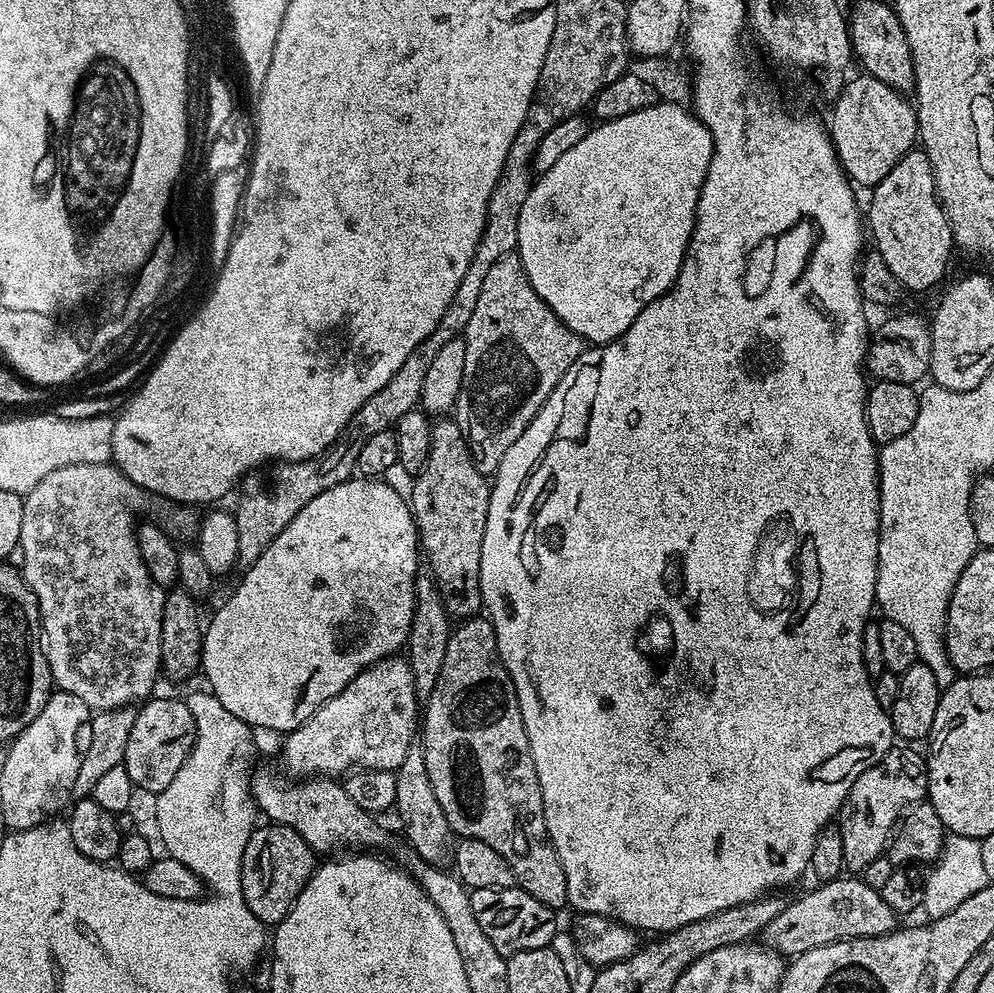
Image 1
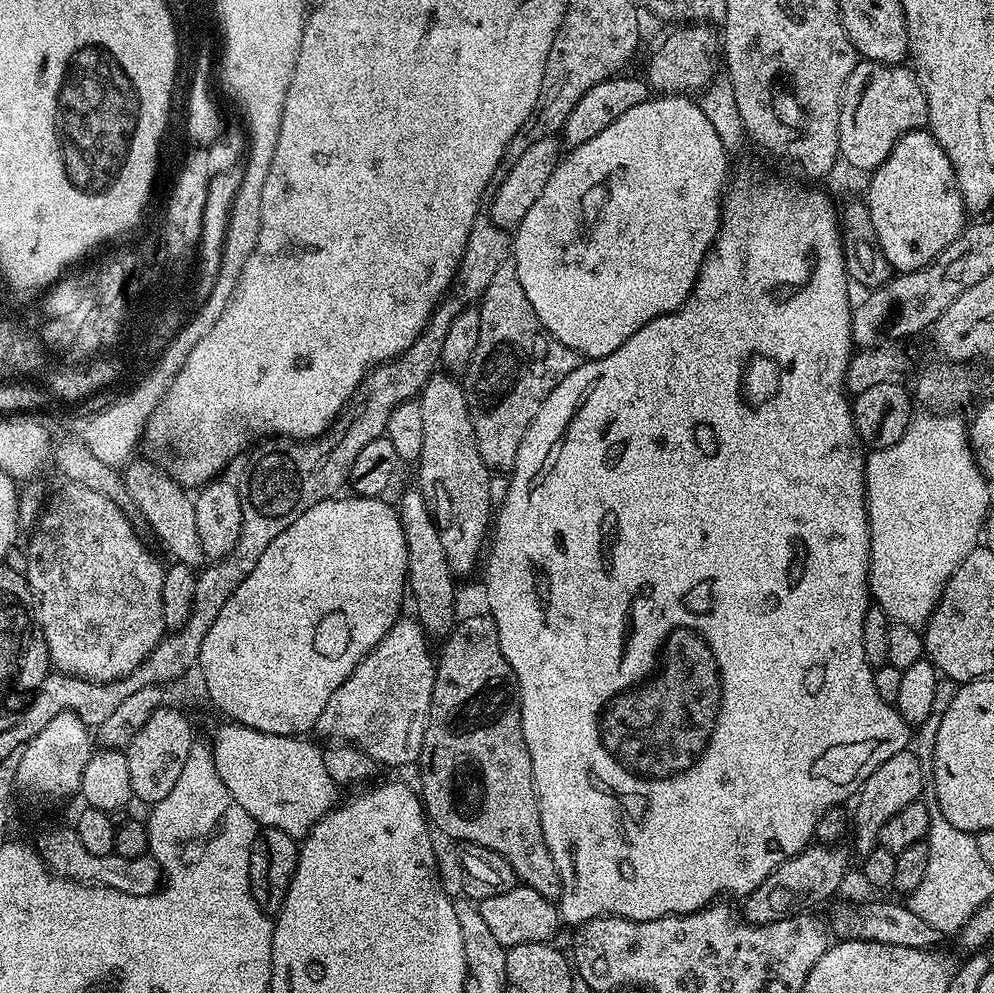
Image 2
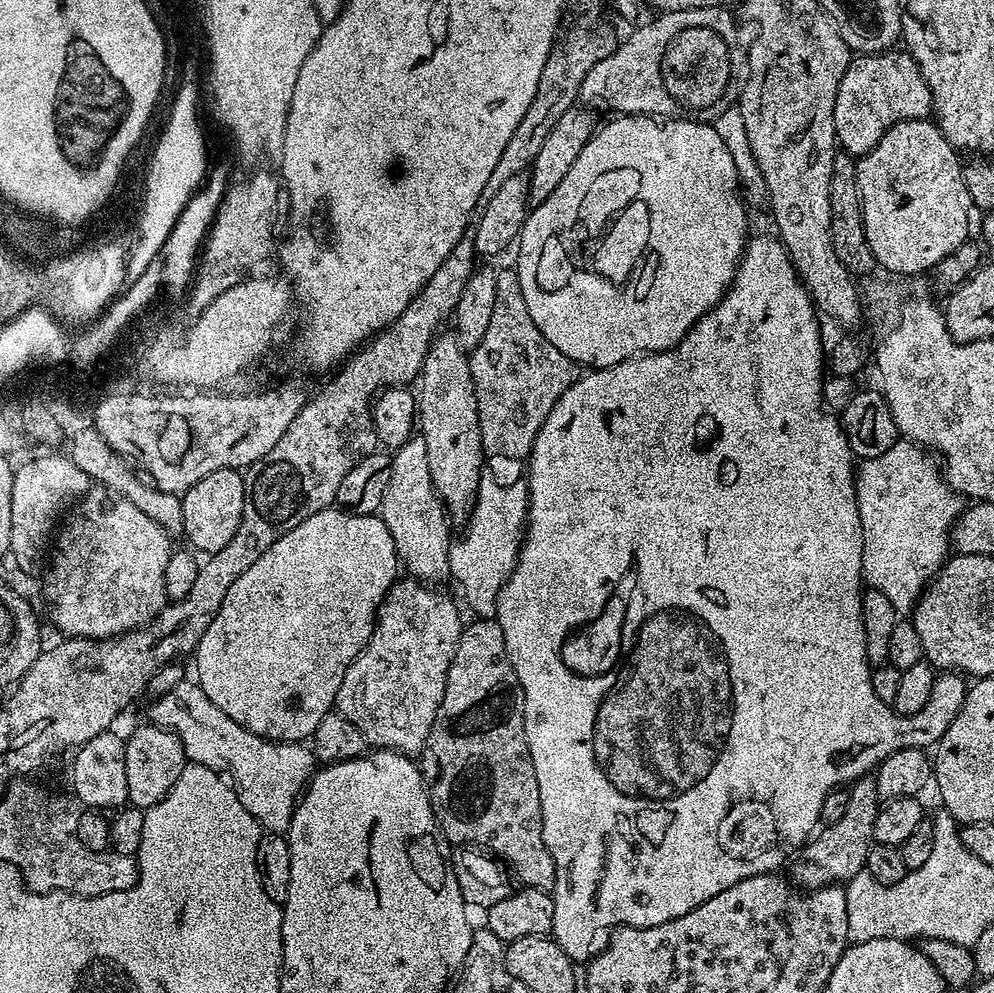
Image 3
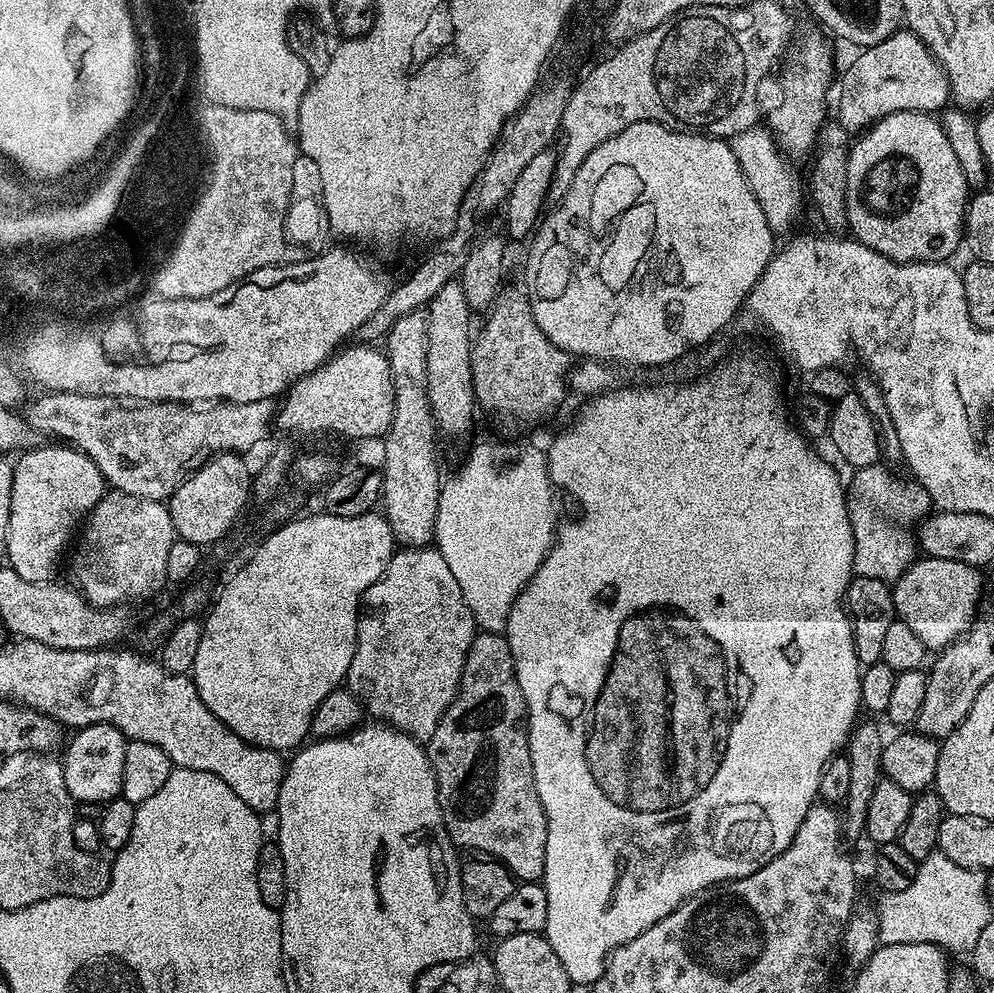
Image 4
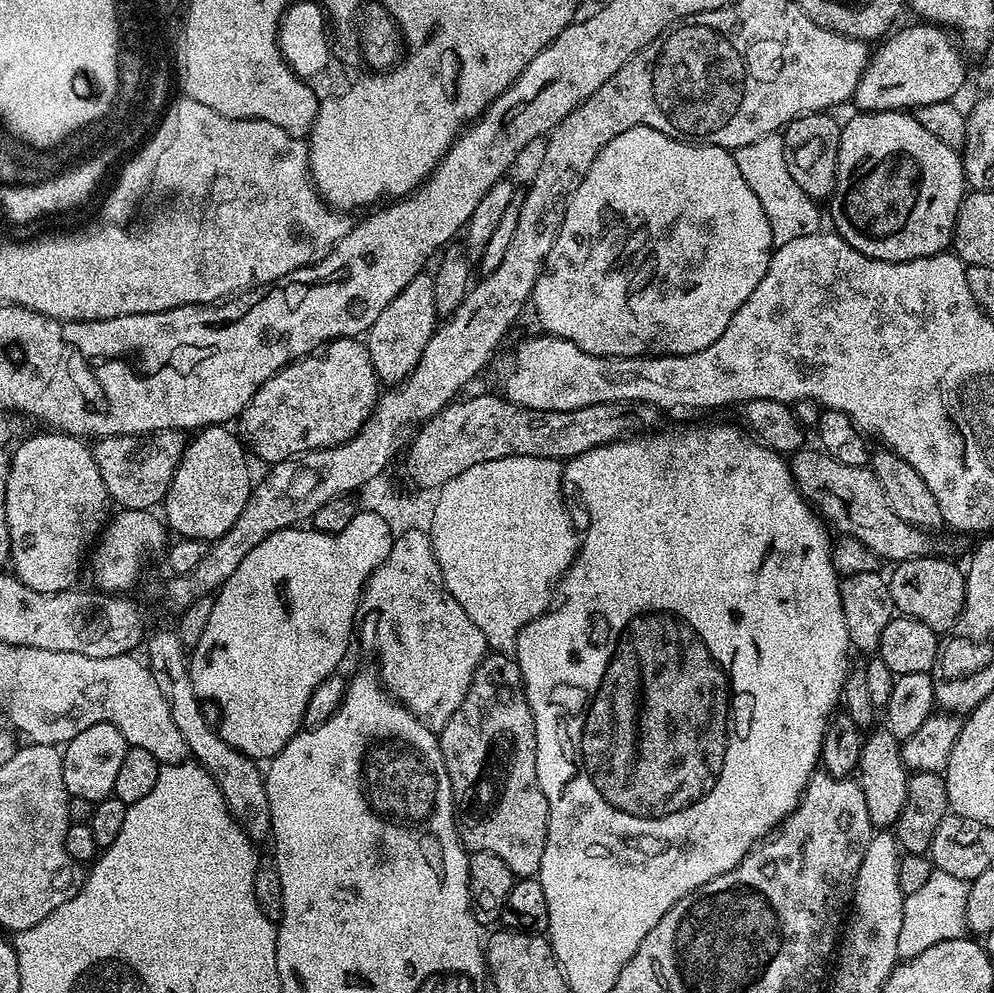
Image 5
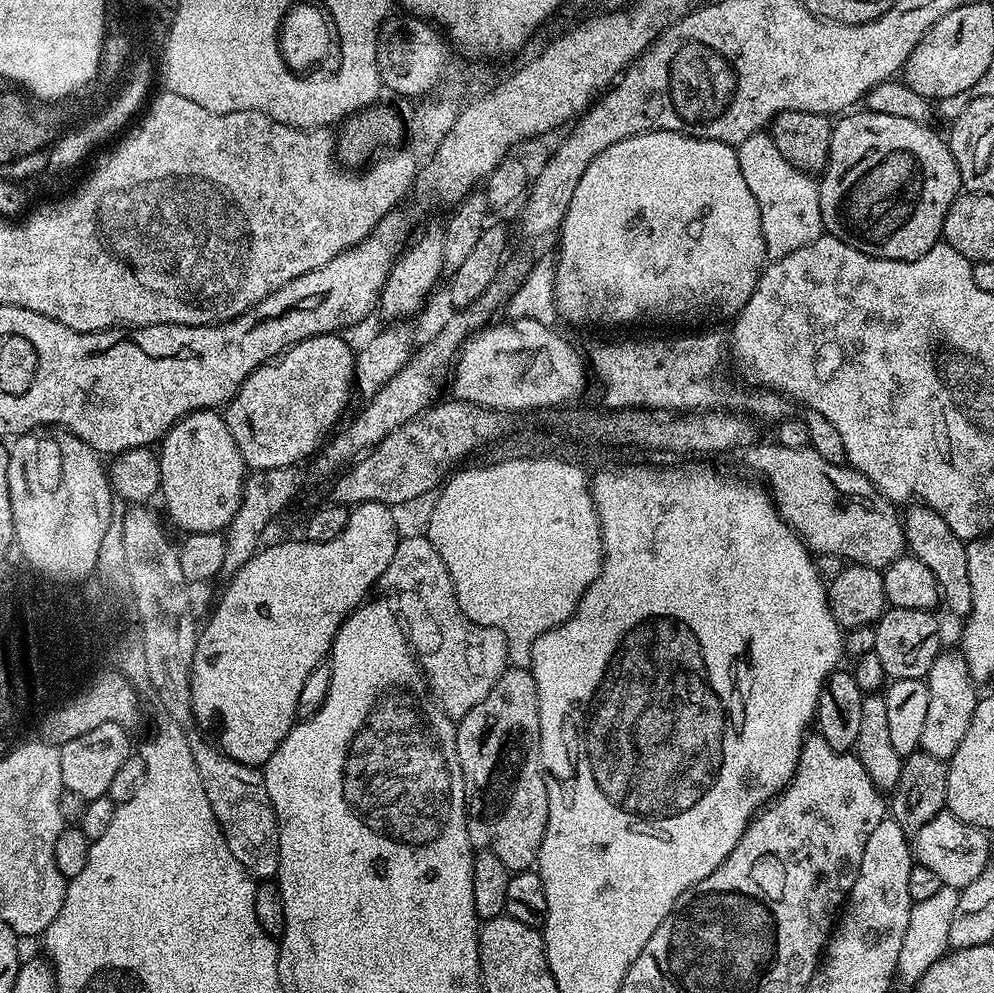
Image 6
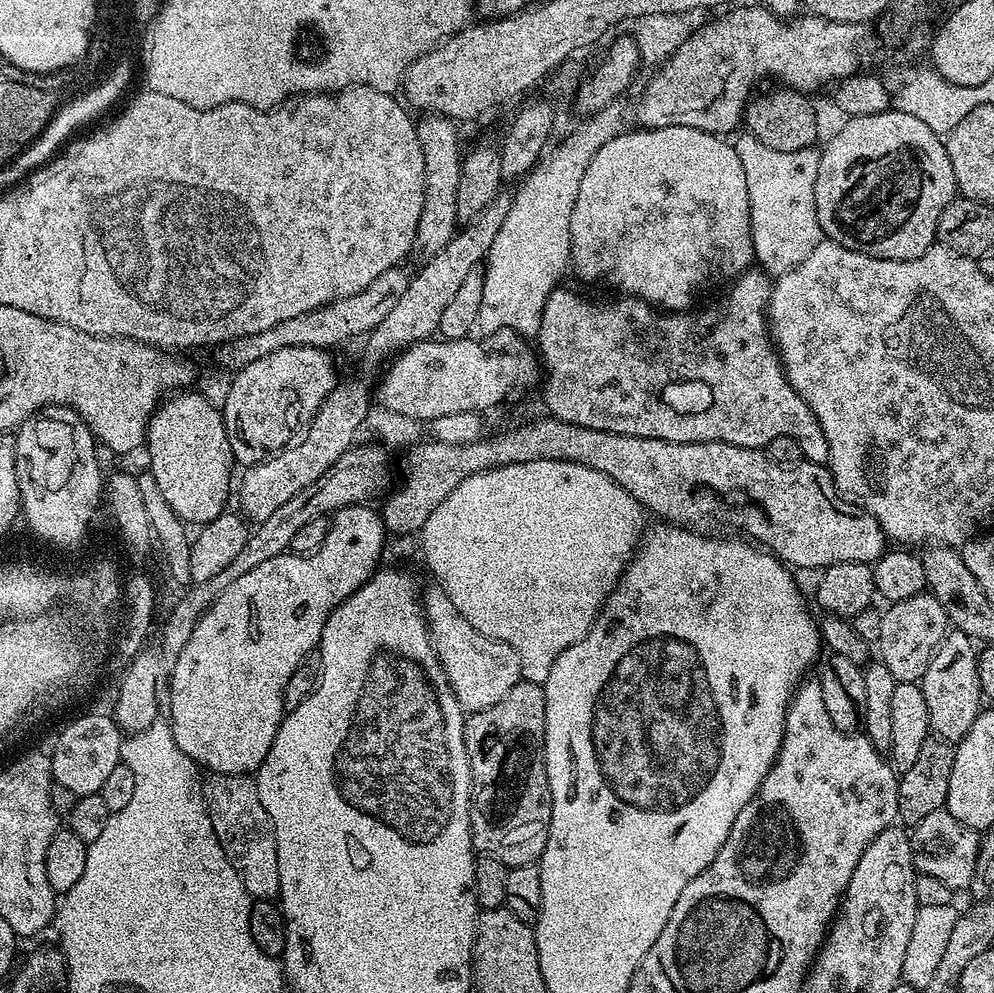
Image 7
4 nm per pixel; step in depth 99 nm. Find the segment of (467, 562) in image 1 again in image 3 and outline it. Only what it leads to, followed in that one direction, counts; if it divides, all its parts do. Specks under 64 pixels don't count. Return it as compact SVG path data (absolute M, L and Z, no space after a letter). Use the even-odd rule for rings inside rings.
M441 334L430 346L426 362L418 377L418 428L426 442L426 456L430 461L430 476L434 478L436 493L444 504L444 510L453 521L467 521L476 505L480 478L485 471L486 457L482 446L482 434L478 422L478 402L474 390L474 378L470 370L470 356L455 335Z

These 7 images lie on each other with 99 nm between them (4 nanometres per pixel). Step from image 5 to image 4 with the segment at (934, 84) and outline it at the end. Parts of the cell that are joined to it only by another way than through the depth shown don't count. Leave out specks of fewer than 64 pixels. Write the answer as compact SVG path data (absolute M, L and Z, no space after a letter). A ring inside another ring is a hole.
M897 30L890 33L882 42L863 49L861 56L844 72L844 77L839 77L840 101L835 101L834 112L837 112L838 123L849 134L859 134L872 125L877 124L882 118L886 118L895 112L927 112L936 114L949 103L950 93L948 79L944 71L940 69L940 63L932 56L921 40L910 30Z

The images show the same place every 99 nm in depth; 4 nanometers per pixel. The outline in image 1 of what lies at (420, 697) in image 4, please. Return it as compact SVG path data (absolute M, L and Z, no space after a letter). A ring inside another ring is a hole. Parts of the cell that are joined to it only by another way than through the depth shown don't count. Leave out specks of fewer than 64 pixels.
M407 659L380 660L362 670L362 674L358 674L343 690L334 694L334 698L330 698L318 710L314 710L314 714L306 718L302 726L283 737L283 771L292 778L340 778L353 770L365 768L395 772L398 766L402 766L406 750L410 750L410 746L417 743L418 721L421 716L422 704L417 697L414 674Z

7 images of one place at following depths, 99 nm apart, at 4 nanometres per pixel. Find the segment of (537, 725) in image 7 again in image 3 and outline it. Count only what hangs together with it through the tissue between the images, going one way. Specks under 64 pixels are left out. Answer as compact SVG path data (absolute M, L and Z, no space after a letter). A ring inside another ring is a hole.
M476 618L465 623L464 633L460 636L458 650L454 650L454 662L450 662L450 670L446 674L446 690L440 703L438 714L434 718L434 726L426 738L424 751L418 757L418 767L424 776L424 787L428 790L432 813L436 816L436 824L440 827L441 837L455 846L475 846L480 850L487 850L491 855L501 859L508 865L511 875L521 885L537 888L546 893L551 893L556 884L556 867L554 858L542 838L542 806L538 794L538 778L534 774L534 766L530 758L530 746L526 742L526 730L524 729L524 691L514 674L514 670L508 661L506 646L502 638L502 626L498 626L495 618Z

